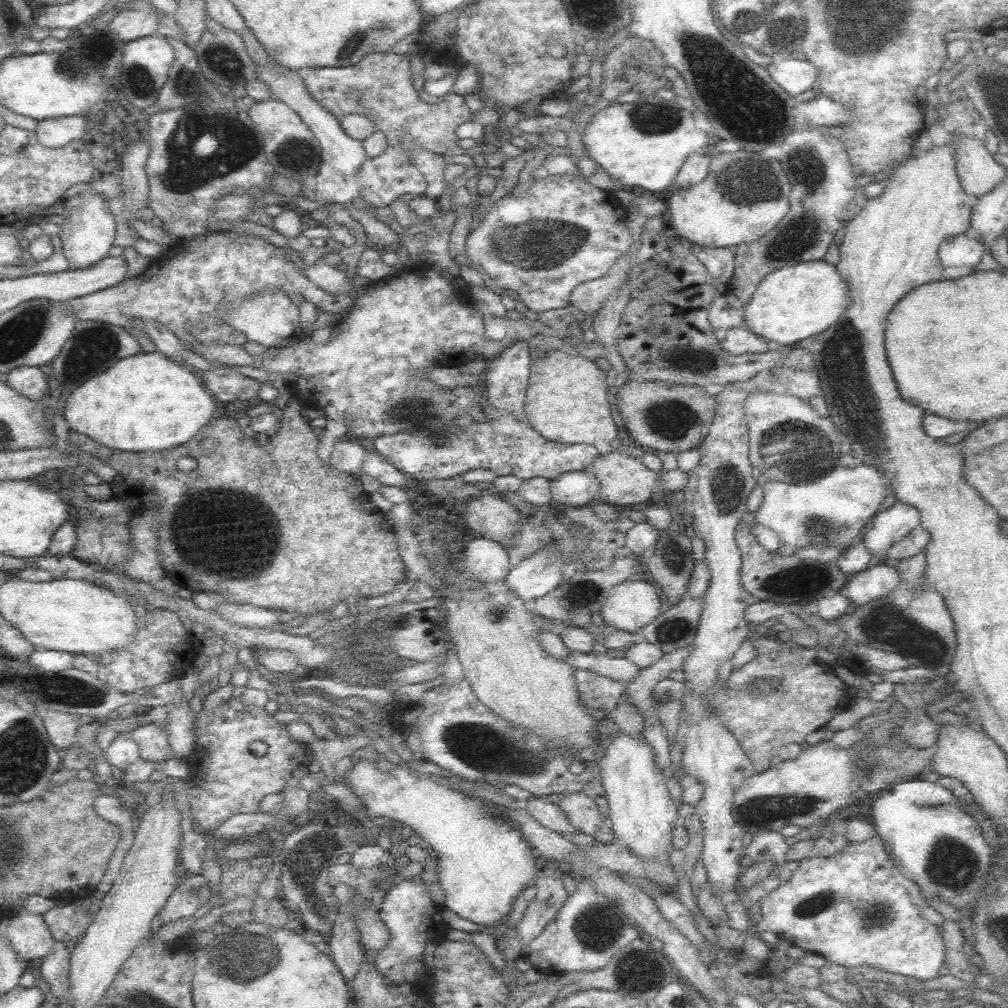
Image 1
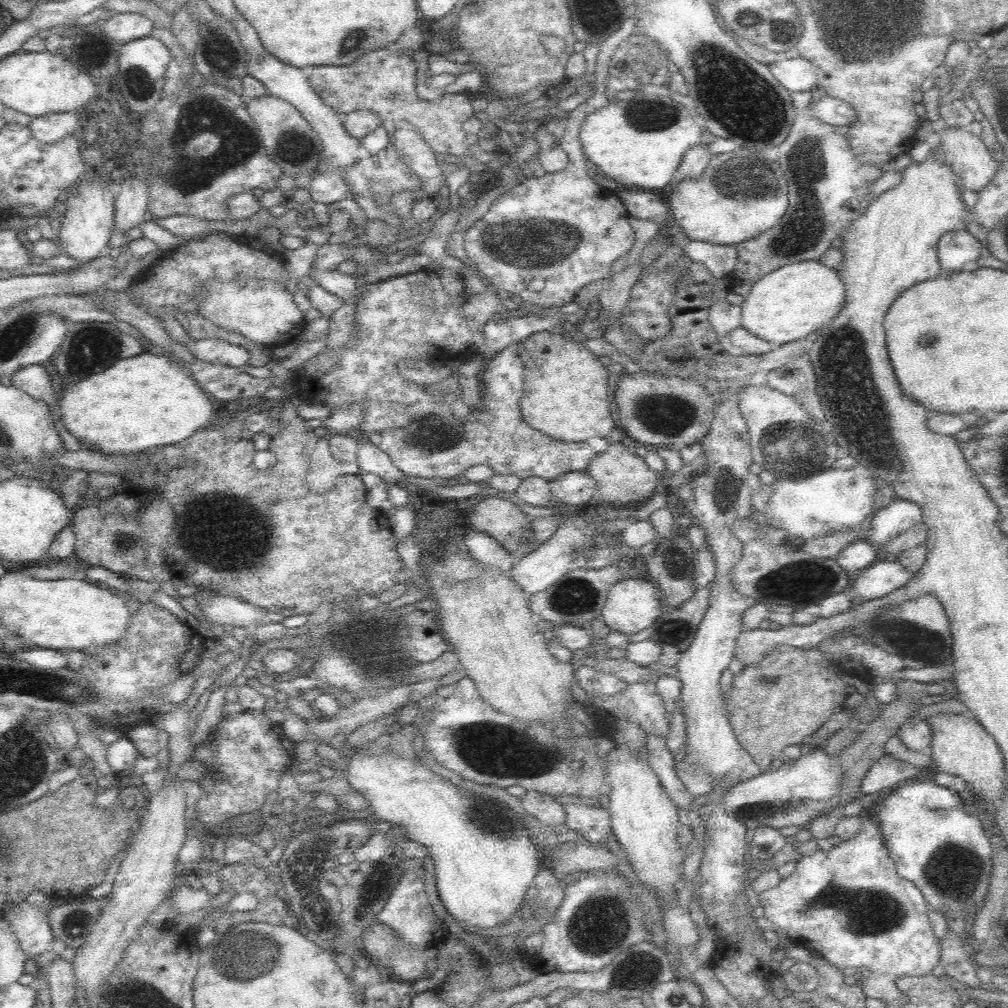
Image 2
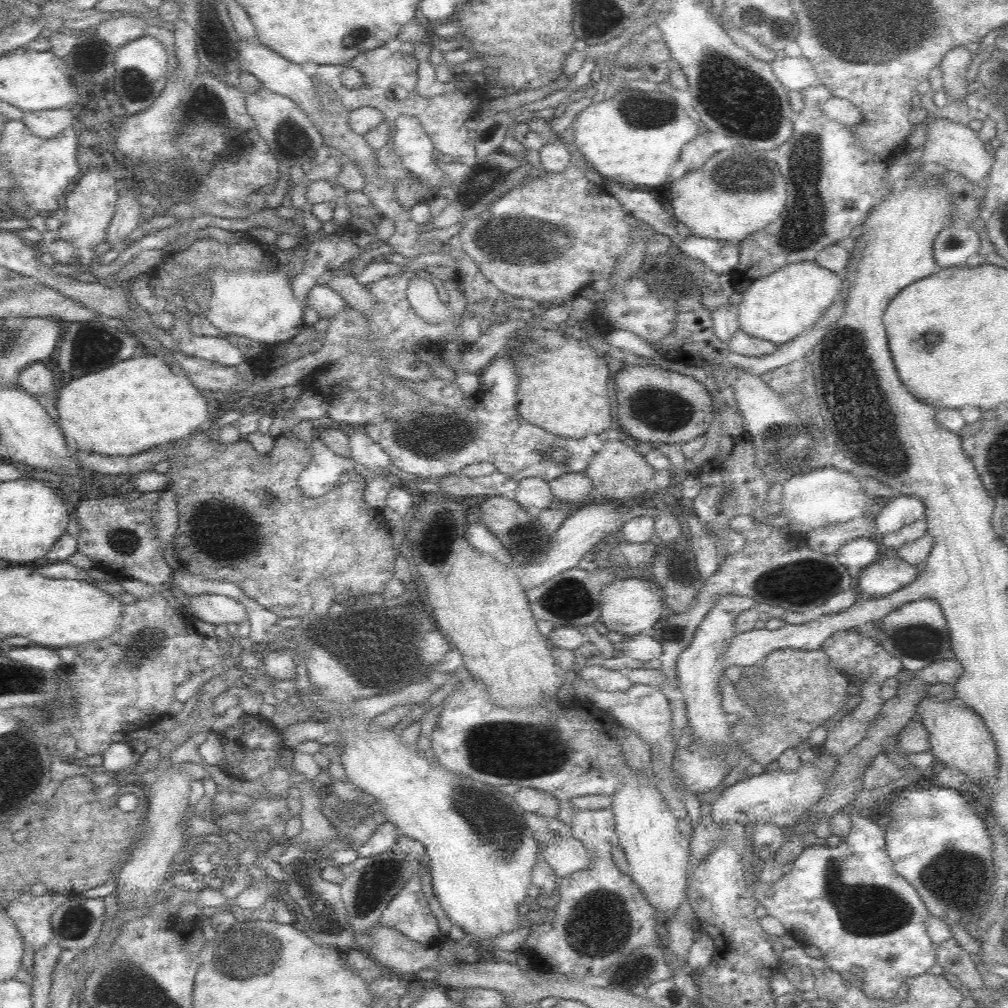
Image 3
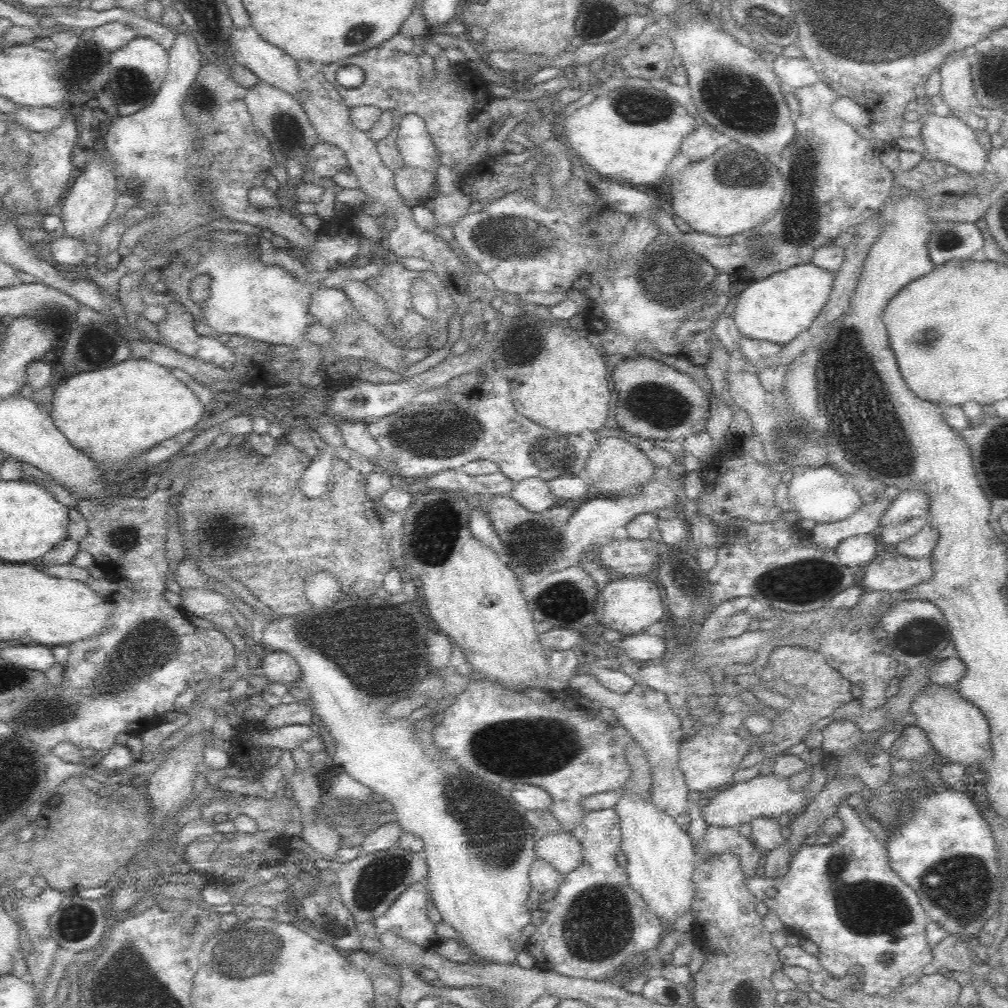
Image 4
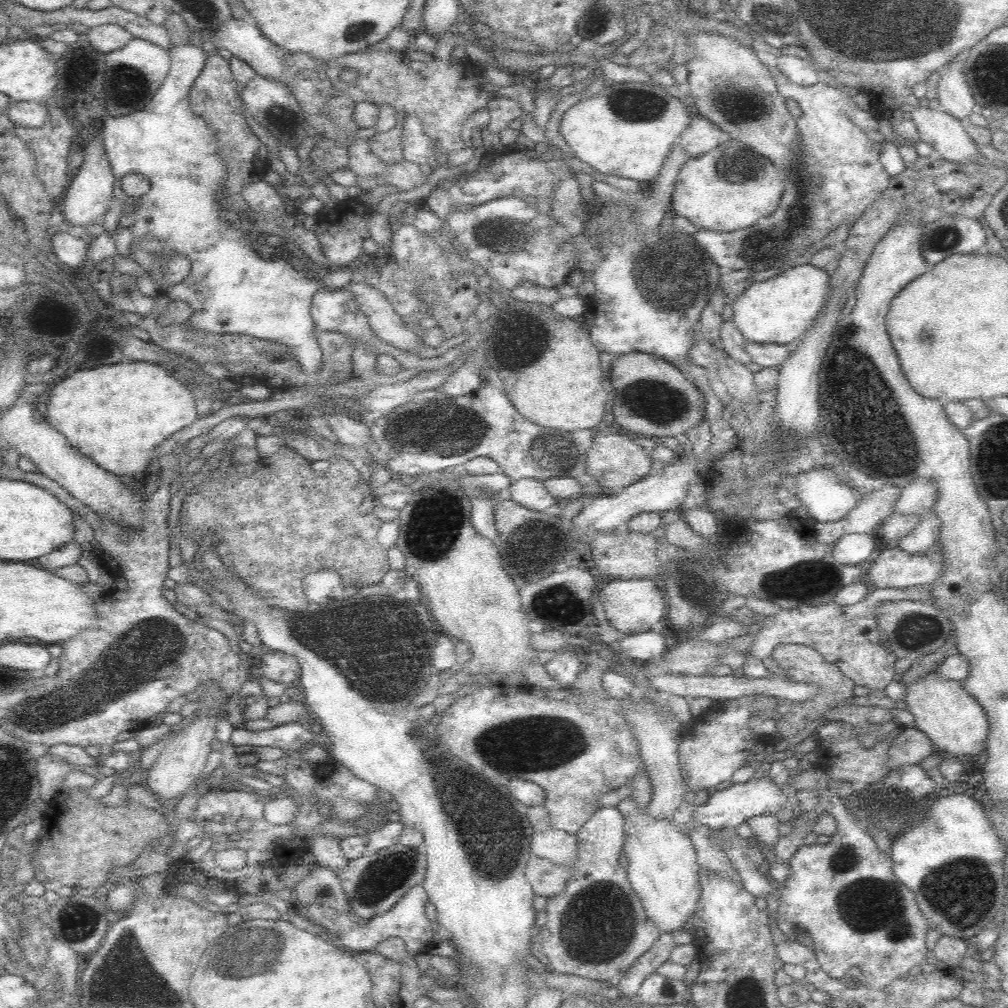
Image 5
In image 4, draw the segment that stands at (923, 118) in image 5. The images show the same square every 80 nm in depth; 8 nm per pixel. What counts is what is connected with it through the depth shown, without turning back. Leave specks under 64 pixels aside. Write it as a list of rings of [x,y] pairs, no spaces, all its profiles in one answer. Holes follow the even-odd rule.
[[[920,109],[918,120],[923,125],[920,137],[924,142],[924,147],[926,147],[925,152],[927,153],[924,154],[924,157],[929,155],[934,160],[941,160],[970,174],[978,174],[978,172],[985,169],[987,149],[982,148],[976,137],[975,130],[966,124],[965,119],[953,113],[942,117]]]

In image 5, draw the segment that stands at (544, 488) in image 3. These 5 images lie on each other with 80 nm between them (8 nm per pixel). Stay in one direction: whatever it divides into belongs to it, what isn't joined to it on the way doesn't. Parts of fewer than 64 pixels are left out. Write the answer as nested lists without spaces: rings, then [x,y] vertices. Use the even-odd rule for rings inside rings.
[[[520,478],[510,484],[511,499],[530,510],[538,512],[554,508],[554,502],[560,502],[555,499],[548,489],[544,486],[543,481],[535,478]]]

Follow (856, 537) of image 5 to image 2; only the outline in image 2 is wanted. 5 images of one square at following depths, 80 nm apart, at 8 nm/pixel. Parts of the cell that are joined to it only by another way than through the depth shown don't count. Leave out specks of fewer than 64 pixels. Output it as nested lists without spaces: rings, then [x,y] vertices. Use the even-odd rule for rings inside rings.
[[[862,537],[858,542],[852,542],[838,555],[838,565],[855,580],[878,559],[878,548]]]

